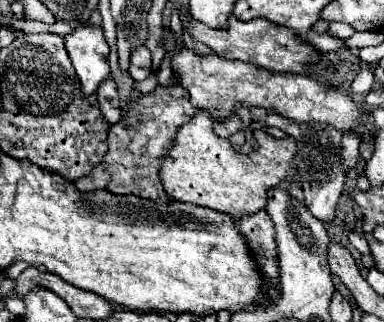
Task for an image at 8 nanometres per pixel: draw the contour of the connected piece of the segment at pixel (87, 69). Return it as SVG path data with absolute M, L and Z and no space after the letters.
M80 26L72 34L64 36L66 50L72 66L80 78L80 90L84 96L94 94L100 84L110 76L108 44L100 26Z

